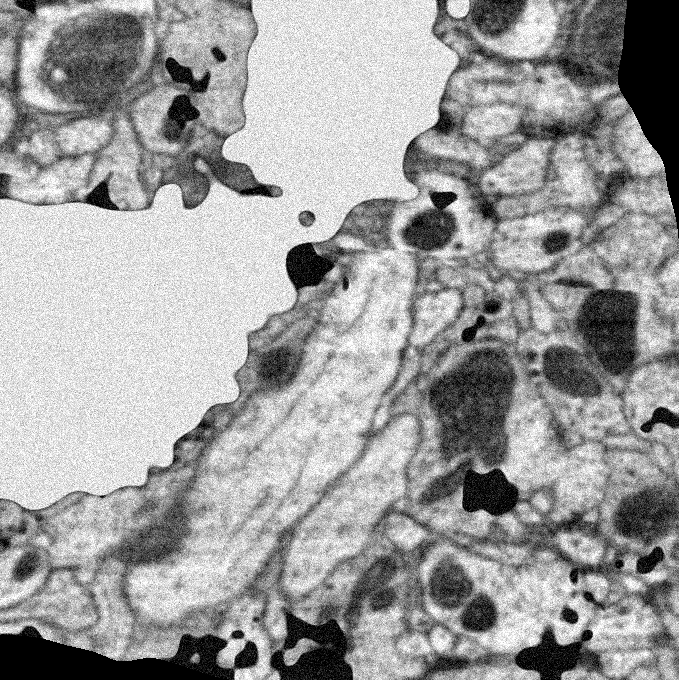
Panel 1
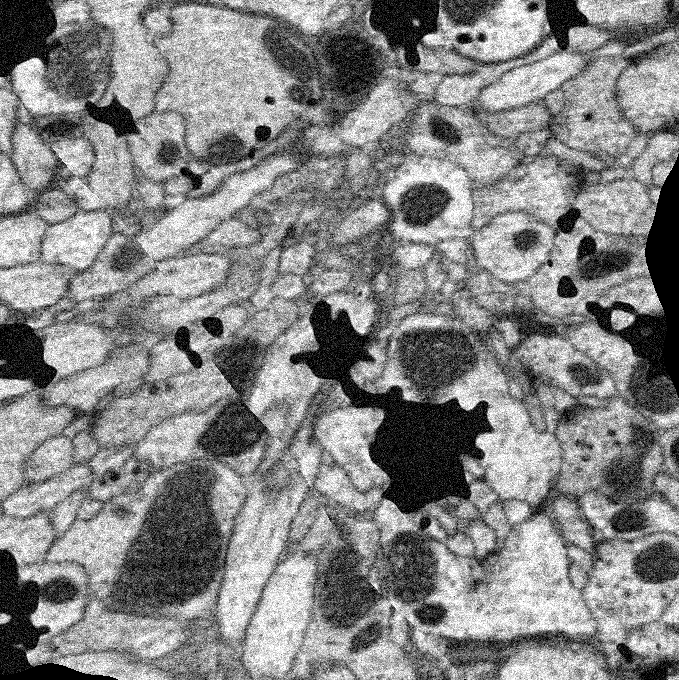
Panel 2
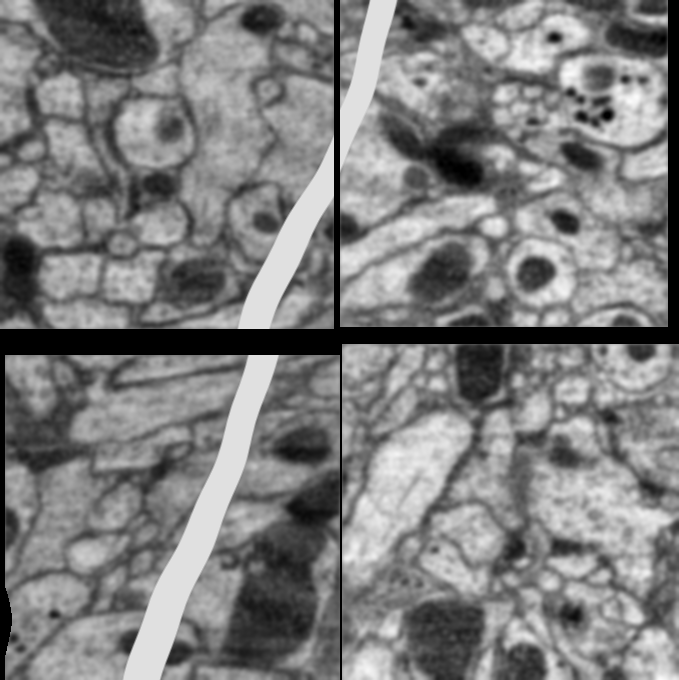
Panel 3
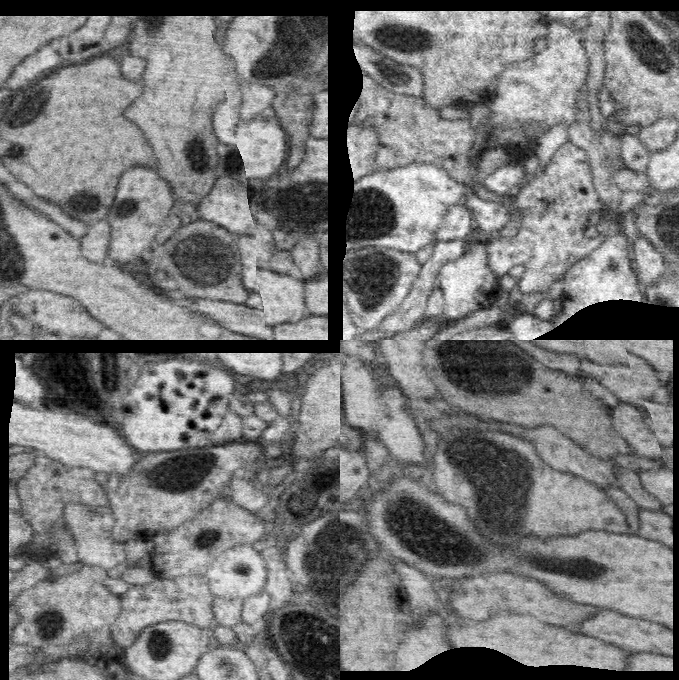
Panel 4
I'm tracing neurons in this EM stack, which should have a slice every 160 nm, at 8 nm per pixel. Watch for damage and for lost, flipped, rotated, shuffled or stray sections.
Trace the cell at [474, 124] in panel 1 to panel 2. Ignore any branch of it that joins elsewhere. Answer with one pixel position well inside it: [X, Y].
[531, 83]

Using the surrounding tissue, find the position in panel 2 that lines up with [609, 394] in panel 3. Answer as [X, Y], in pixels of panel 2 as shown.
[483, 293]

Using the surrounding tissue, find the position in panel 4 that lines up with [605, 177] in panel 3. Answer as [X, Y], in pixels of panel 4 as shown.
[179, 482]

